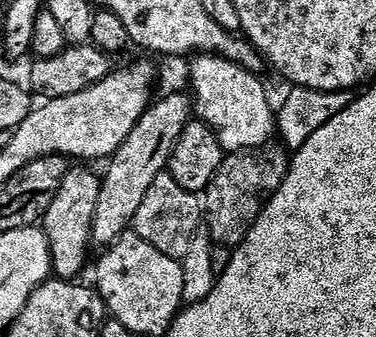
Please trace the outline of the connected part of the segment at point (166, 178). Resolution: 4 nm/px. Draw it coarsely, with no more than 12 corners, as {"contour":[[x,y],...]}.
{"contour":[[161,172],[136,210],[133,235],[183,260],[204,204]]}

